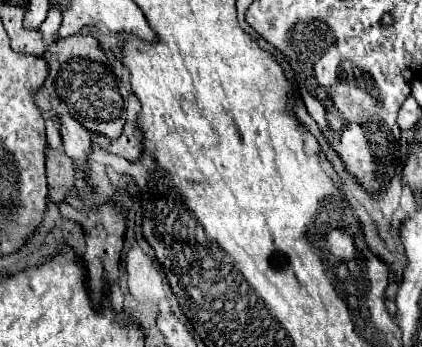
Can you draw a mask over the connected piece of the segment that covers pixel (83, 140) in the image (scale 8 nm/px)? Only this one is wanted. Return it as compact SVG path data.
M69 113L59 117L59 131L63 137L63 149L65 153L77 163L77 167L81 171L87 171L87 155L91 153L91 139L89 139L89 131L83 129L83 125Z

